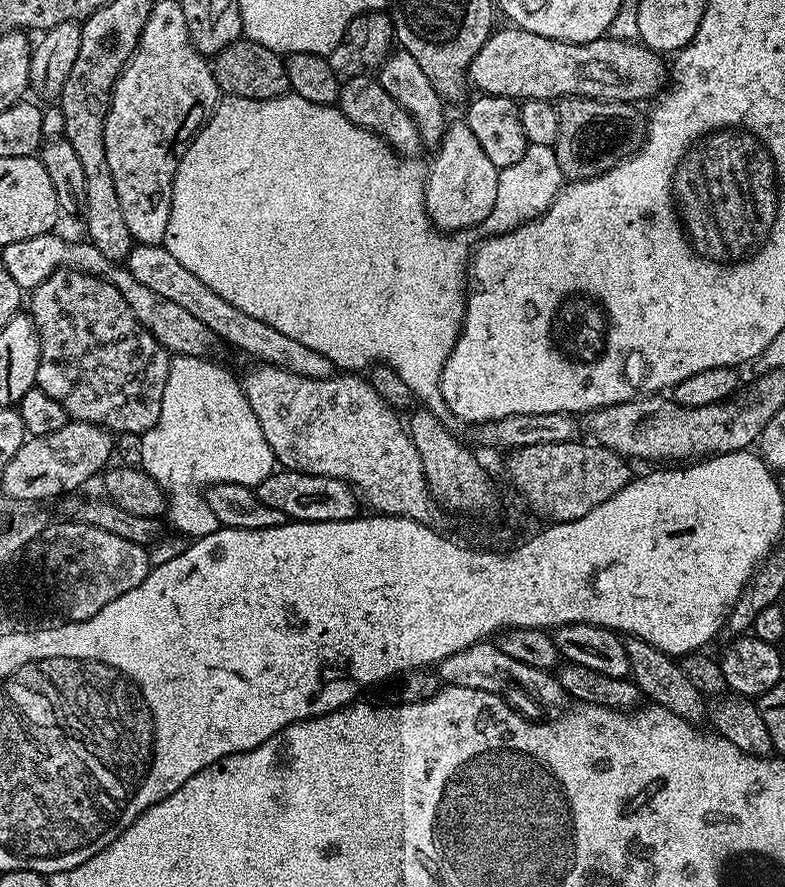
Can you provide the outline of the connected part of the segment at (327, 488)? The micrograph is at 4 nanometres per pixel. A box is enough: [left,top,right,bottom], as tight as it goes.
[255,470,358,522]

